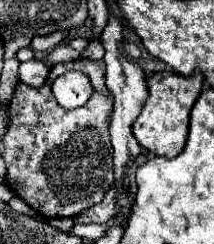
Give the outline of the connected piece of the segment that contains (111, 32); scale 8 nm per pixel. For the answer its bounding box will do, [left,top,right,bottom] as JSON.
[102,18,148,186]

